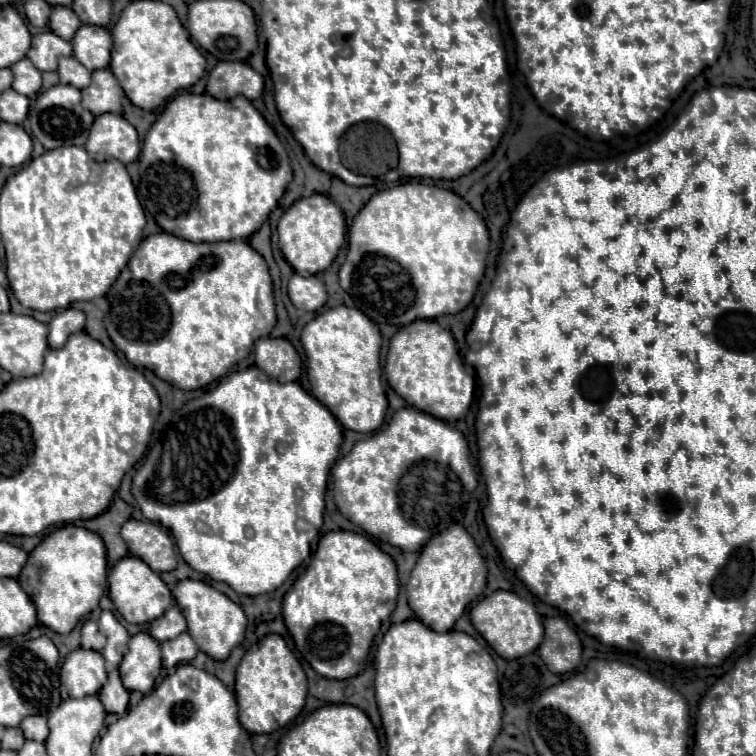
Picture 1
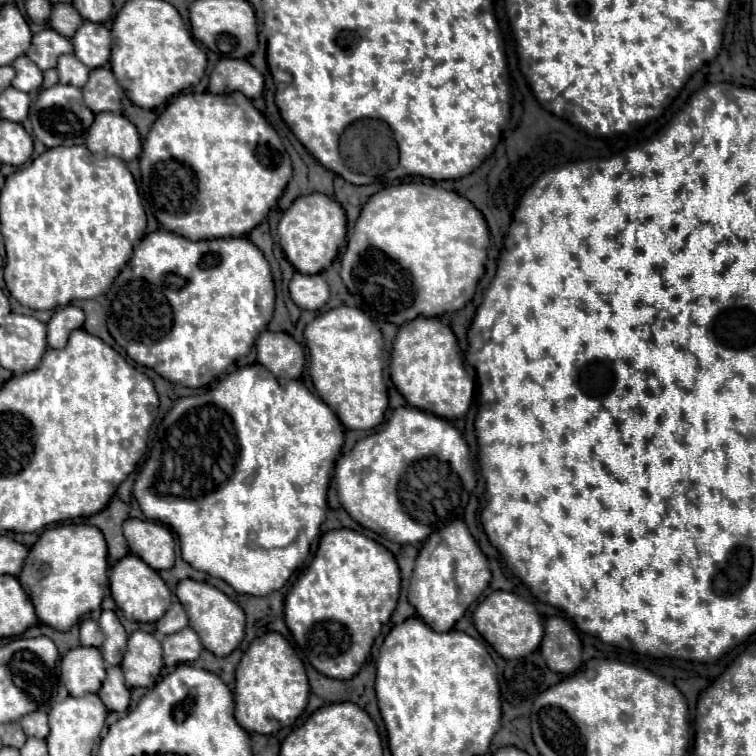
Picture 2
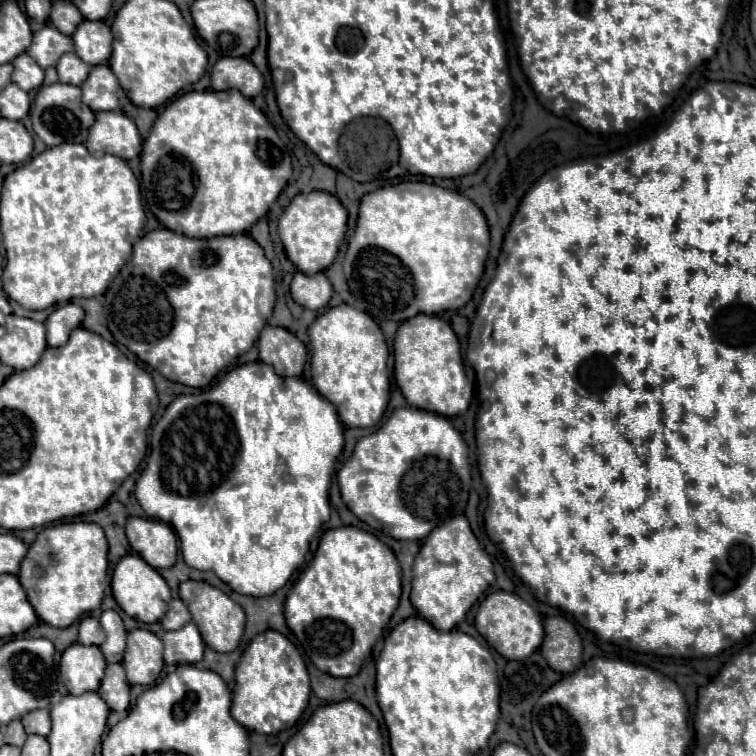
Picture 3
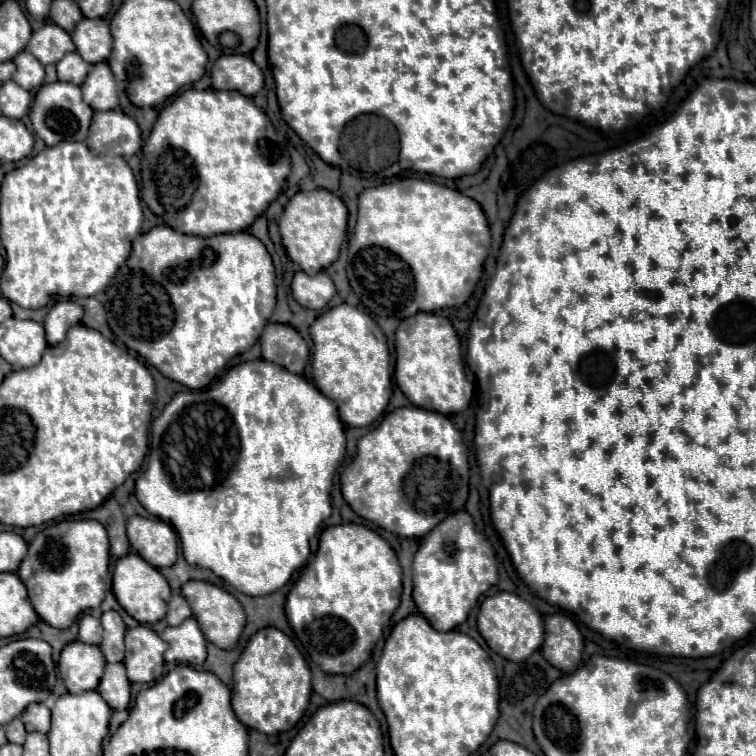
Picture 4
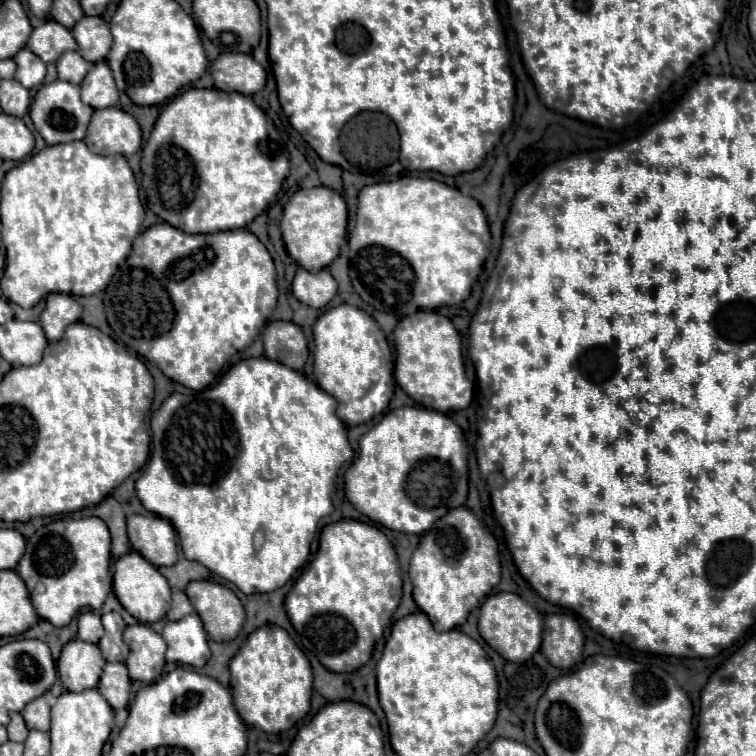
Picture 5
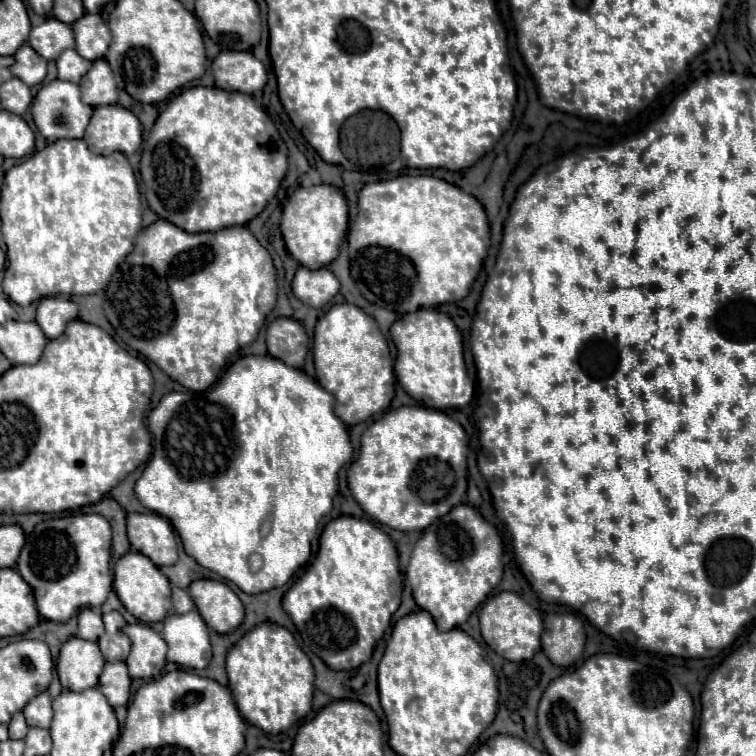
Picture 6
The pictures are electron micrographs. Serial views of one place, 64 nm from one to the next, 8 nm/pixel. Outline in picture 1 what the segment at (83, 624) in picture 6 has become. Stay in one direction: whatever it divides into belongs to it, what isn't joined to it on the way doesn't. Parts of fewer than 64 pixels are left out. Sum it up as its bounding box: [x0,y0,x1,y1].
[82,620,106,652]

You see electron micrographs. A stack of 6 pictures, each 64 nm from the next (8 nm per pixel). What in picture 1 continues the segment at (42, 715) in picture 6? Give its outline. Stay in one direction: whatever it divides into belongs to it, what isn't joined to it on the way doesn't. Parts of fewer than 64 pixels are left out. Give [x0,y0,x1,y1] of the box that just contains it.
[20,716,48,742]

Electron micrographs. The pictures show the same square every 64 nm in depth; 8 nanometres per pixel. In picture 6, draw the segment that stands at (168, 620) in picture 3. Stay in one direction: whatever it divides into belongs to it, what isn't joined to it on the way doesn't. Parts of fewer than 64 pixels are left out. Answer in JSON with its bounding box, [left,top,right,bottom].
[172,588,194,614]

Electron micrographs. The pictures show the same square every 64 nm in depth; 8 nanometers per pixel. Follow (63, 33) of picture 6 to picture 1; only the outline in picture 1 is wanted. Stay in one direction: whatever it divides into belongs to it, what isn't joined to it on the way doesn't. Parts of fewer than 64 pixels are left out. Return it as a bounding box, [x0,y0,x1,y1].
[26,32,72,72]

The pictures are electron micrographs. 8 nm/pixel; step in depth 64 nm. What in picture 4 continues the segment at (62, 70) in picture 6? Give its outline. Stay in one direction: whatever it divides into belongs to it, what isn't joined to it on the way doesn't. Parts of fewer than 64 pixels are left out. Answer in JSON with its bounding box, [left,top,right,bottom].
[56,52,90,84]

